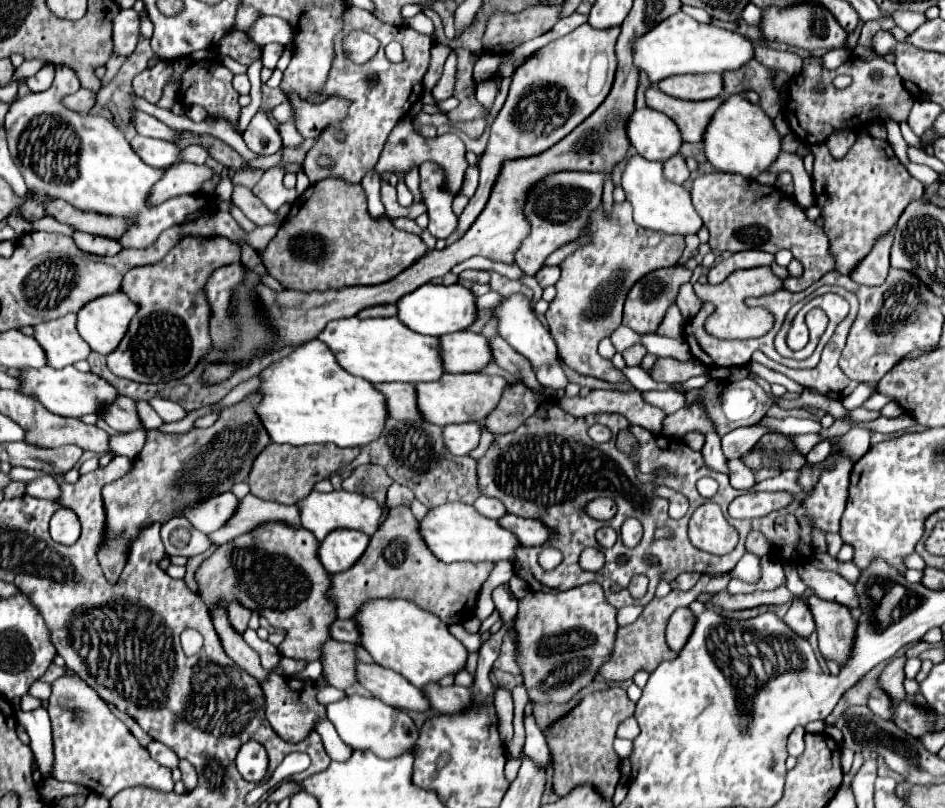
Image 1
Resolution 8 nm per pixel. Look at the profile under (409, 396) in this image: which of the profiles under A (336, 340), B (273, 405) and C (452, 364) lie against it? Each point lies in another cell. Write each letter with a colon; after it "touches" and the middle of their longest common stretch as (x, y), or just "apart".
A: touches (395, 381)
B: touches (384, 399)
C: apart

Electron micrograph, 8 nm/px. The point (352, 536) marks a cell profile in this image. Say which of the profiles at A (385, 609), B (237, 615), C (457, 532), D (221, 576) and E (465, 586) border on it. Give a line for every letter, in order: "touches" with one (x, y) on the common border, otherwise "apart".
A: apart
B: apart
C: apart
D: touches (320, 561)
E: touches (355, 561)

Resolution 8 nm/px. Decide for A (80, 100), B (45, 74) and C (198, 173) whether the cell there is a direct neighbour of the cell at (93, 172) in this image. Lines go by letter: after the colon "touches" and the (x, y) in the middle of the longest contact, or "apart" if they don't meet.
A: touches (72, 108)
B: touches (51, 83)
C: touches (167, 199)

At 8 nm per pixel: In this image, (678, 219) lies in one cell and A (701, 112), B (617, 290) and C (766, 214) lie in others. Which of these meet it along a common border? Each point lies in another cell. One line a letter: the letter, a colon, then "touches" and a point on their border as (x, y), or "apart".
A: apart
B: touches (647, 227)
C: touches (695, 209)

